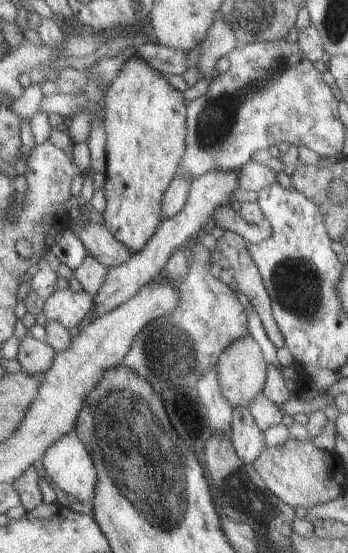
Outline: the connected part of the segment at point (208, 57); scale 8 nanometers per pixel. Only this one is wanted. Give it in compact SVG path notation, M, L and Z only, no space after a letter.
M221 16L216 17L206 37L200 42L200 56L196 67L200 75L206 80L212 79L216 61L237 46L236 36L230 24Z

